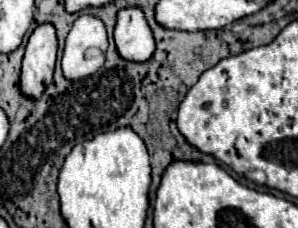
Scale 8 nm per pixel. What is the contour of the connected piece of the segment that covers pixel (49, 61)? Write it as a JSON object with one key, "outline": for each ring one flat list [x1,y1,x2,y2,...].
{"outline":[[41,23,35,27,27,41,27,51,23,55,21,69,21,91,27,97,39,97,41,89,53,79,57,59,57,33,51,23]]}

